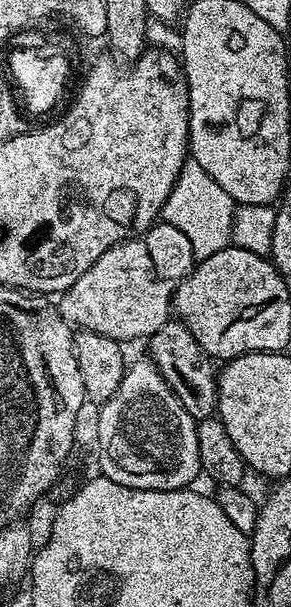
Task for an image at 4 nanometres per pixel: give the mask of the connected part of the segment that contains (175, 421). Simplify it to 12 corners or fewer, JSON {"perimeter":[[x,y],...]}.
{"perimeter":[[150,357],[99,414],[98,473],[142,490],[201,474],[197,419]]}

